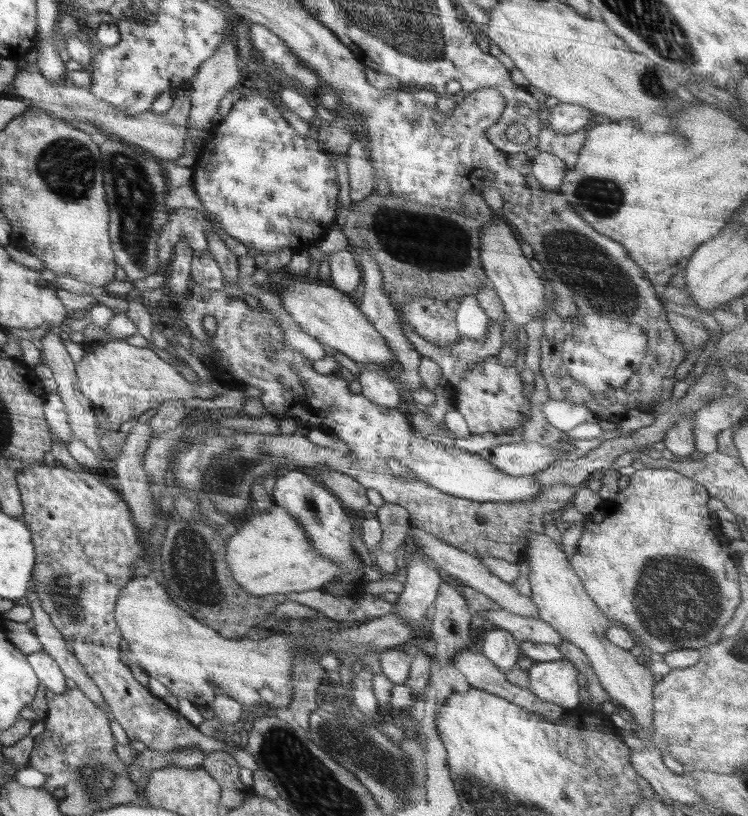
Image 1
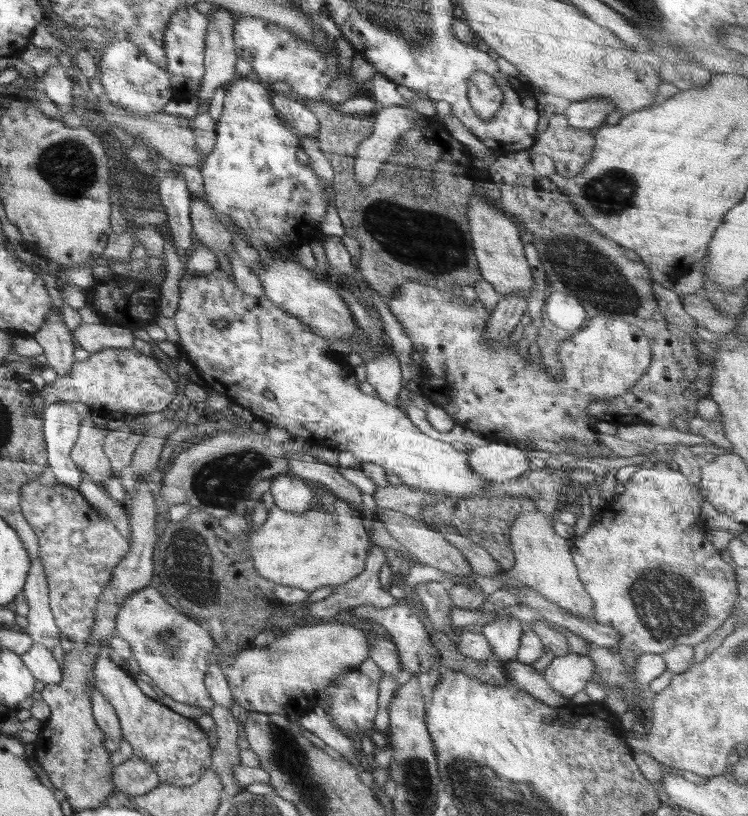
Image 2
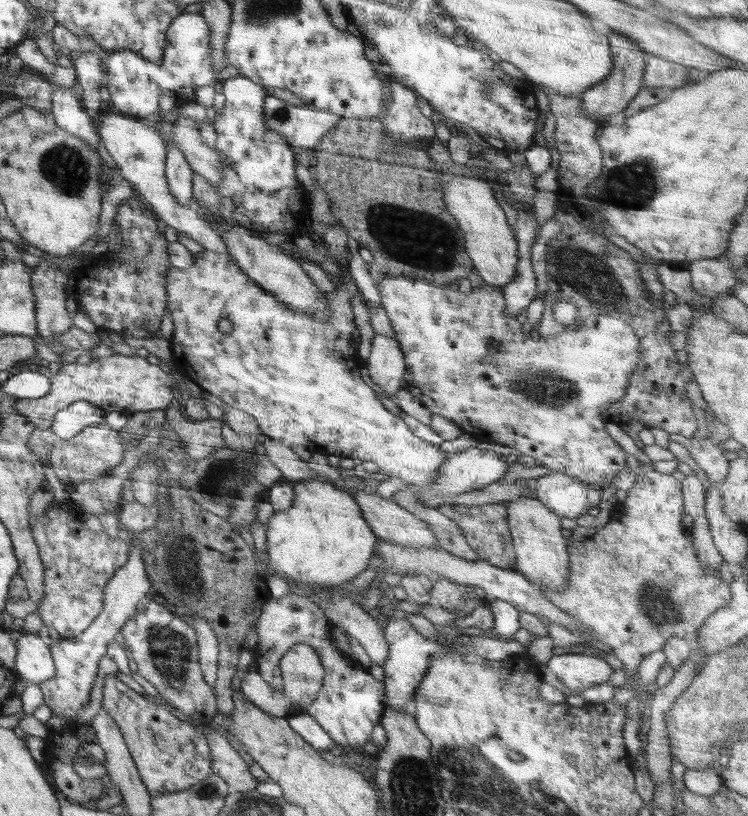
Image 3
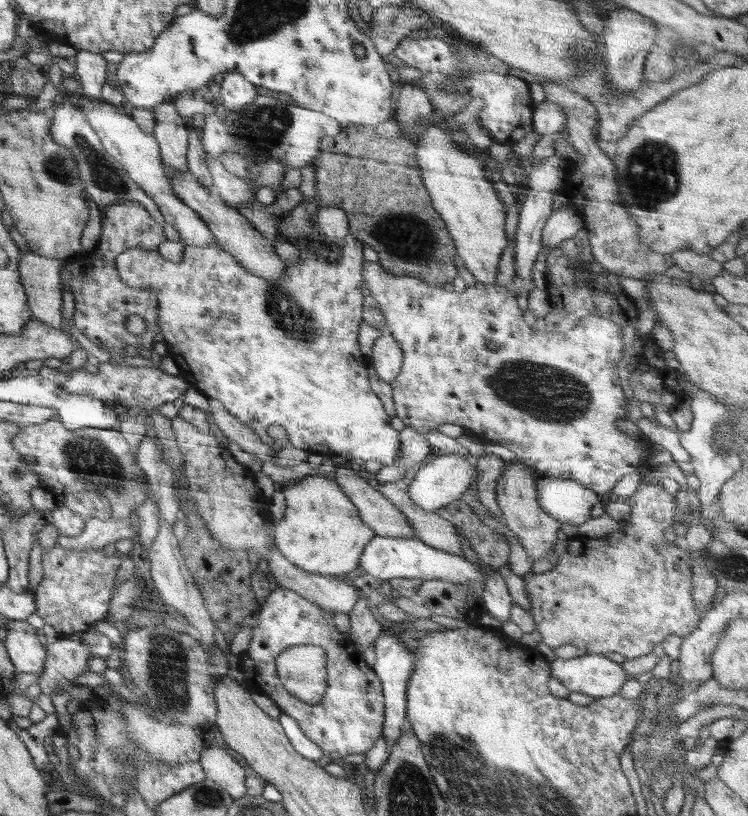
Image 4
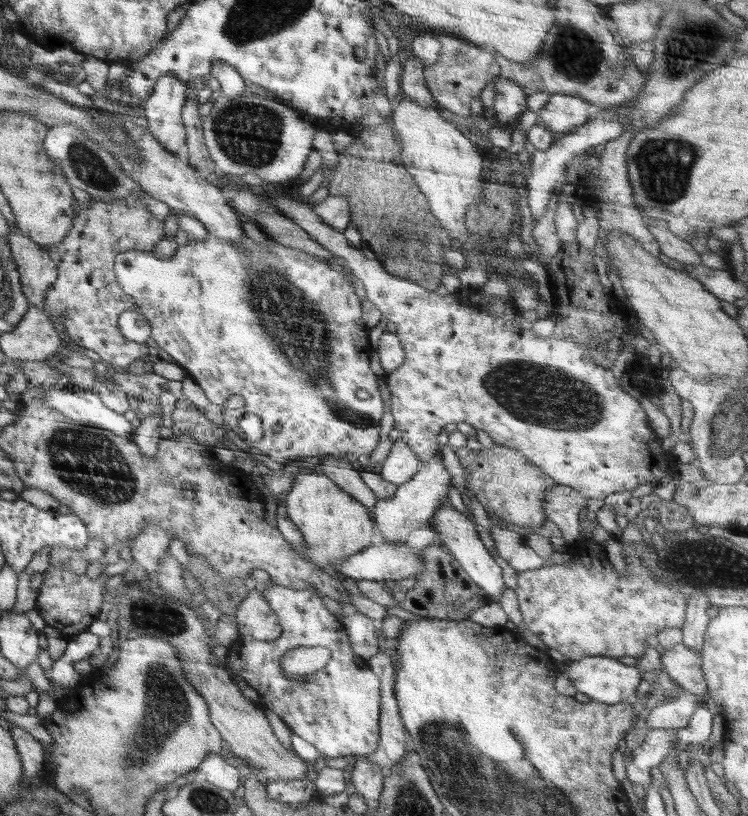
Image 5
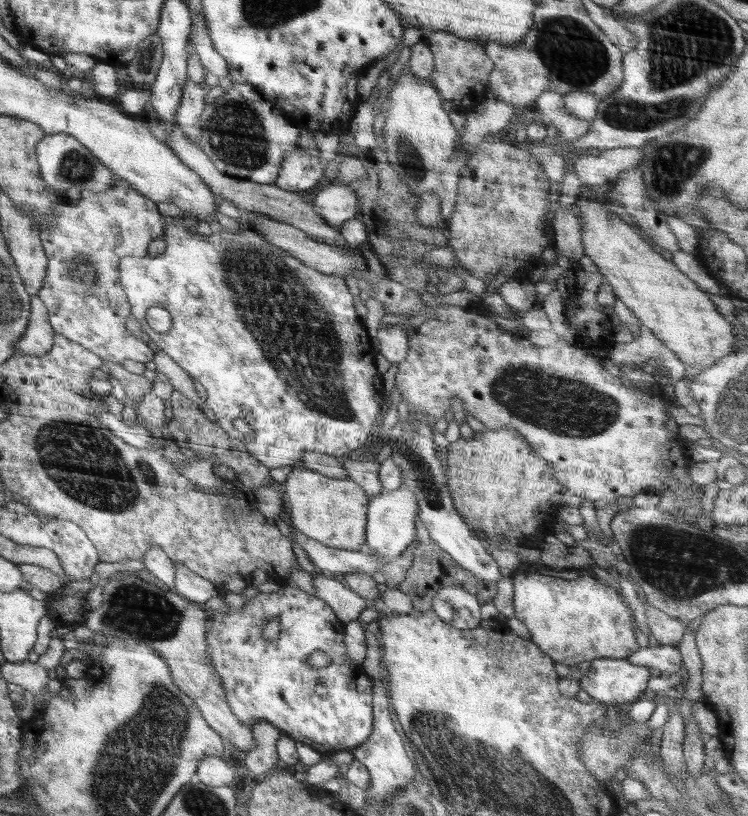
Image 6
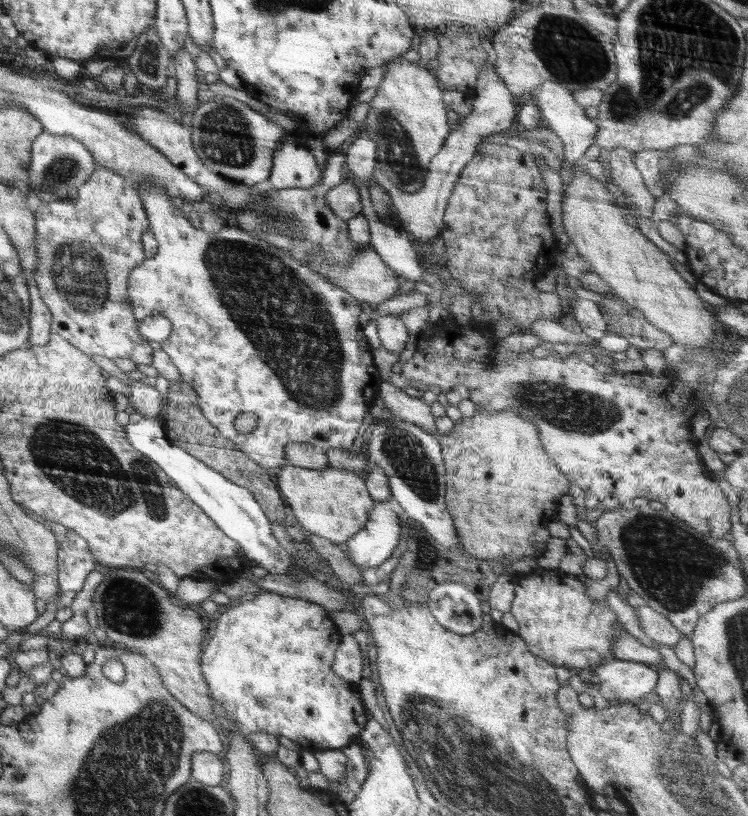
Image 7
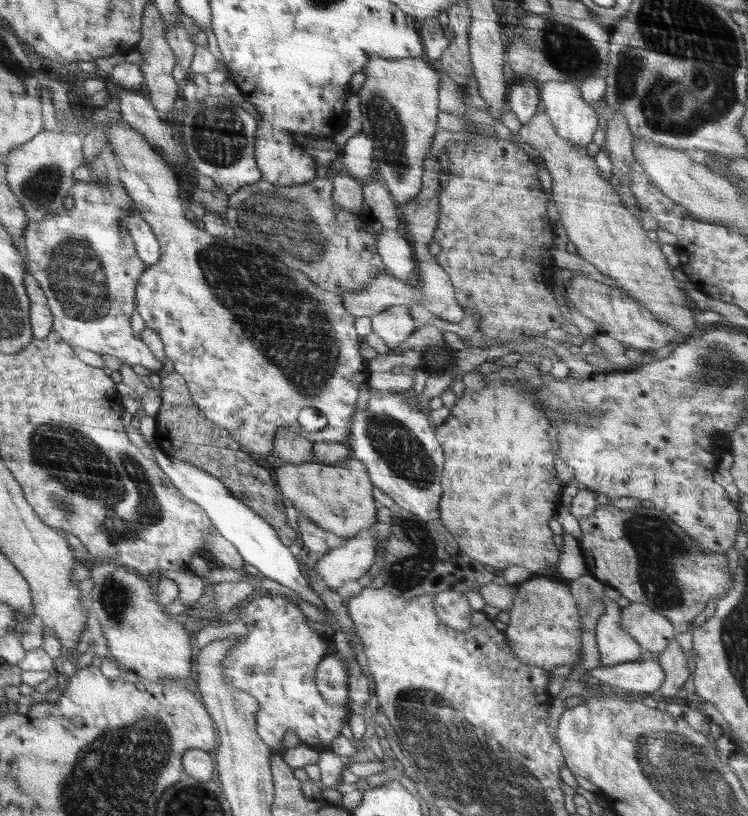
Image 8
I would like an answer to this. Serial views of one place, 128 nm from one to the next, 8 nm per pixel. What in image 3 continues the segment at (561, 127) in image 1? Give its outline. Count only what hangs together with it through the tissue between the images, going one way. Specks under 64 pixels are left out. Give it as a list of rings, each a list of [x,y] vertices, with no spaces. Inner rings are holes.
[[[611,31],[608,36],[608,43],[610,43],[610,51],[612,51],[613,67],[611,73],[596,83],[593,87],[586,89],[580,94],[582,112],[586,112],[586,116],[597,122],[599,125],[604,125],[610,117],[619,112],[623,112],[632,99],[638,94],[638,91],[643,87],[643,73],[645,70],[646,52],[640,50],[636,46],[636,42],[632,42],[630,38],[616,34]]]

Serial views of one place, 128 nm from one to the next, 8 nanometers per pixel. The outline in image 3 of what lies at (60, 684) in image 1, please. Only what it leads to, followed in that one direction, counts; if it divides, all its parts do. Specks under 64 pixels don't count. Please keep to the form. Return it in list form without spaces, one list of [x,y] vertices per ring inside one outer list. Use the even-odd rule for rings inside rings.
[[[38,631],[18,637],[14,671],[34,684],[52,679],[56,675],[52,646],[46,636],[38,635]]]

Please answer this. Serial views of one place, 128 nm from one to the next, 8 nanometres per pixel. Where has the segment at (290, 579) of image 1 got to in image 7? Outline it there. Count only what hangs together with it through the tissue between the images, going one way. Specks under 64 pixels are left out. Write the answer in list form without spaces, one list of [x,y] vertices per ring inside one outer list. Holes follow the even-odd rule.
[[[288,465],[281,469],[278,478],[280,493],[292,508],[298,525],[304,528],[307,534],[322,536],[338,544],[347,542],[354,534],[364,529],[368,523],[368,513],[373,509],[375,502],[369,496],[362,476],[331,467],[314,470]]]

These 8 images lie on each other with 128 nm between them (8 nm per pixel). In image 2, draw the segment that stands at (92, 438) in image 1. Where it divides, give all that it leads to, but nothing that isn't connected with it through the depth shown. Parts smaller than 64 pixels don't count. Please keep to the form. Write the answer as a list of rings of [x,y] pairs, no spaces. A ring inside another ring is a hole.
[[[52,309],[49,315],[46,315],[45,323],[33,337],[44,349],[46,367],[54,368],[58,377],[66,376],[76,360],[73,336],[64,323],[62,312]]]

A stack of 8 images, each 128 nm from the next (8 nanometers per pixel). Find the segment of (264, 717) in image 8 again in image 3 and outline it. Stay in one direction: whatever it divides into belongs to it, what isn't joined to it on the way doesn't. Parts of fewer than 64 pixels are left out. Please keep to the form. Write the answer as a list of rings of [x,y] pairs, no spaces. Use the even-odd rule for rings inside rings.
[[[296,593],[278,599],[272,598],[264,604],[255,622],[258,643],[253,656],[257,662],[257,671],[264,682],[274,690],[282,692],[283,682],[279,668],[281,656],[286,654],[289,648],[302,642],[314,648],[325,670],[323,685],[314,702],[302,708],[299,705],[294,707],[317,720],[330,739],[338,745],[338,751],[346,748],[344,746],[361,749],[371,741],[373,728],[381,721],[385,712],[385,684],[376,680],[368,669],[361,668],[355,658],[349,657],[333,645],[333,627],[333,622],[310,598],[298,596]]]

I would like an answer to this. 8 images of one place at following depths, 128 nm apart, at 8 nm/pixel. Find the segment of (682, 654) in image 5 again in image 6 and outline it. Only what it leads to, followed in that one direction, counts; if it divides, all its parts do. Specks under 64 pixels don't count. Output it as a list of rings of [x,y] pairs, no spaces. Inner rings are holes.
[[[649,645],[647,647],[638,647],[626,658],[632,664],[648,667],[656,673],[667,673],[668,675],[680,671],[682,666],[682,655],[679,649],[674,645]]]

